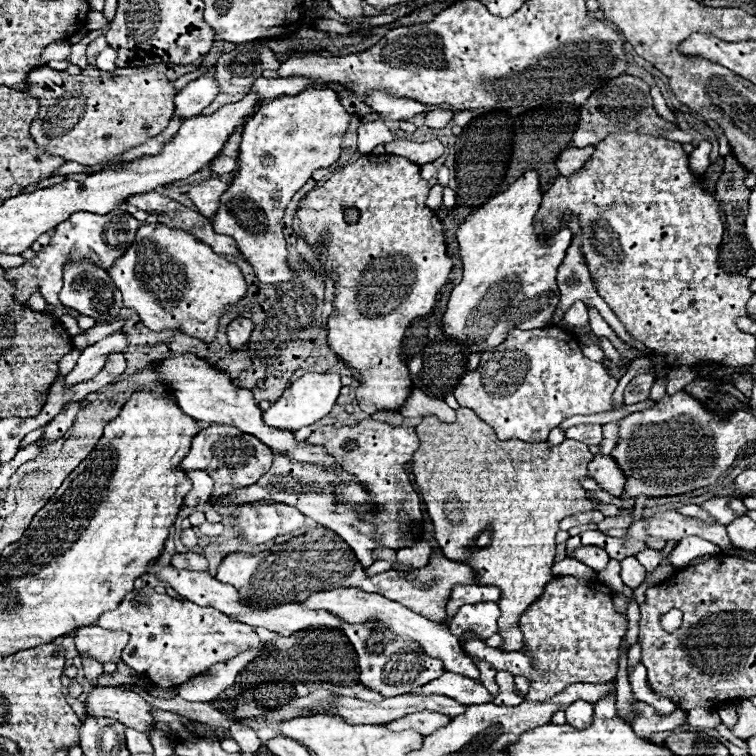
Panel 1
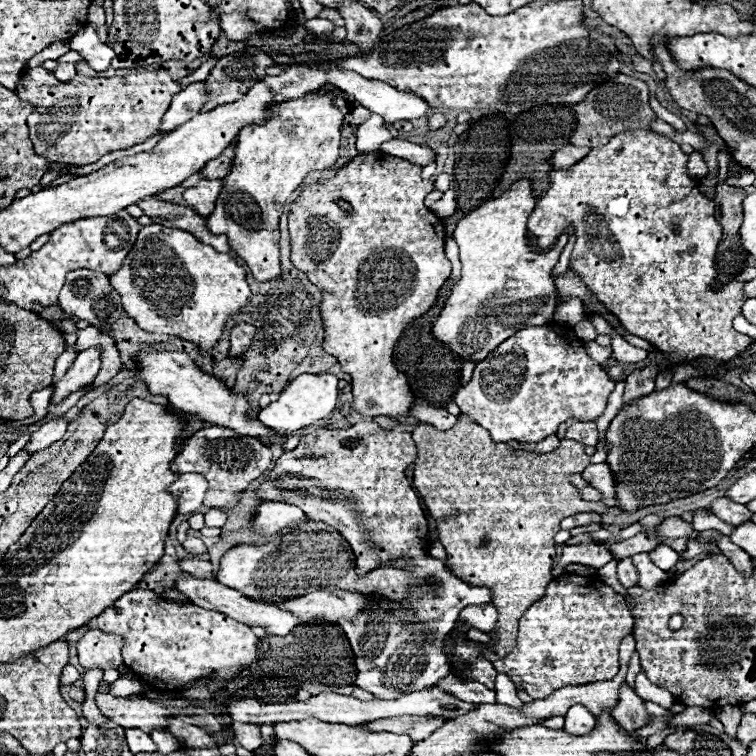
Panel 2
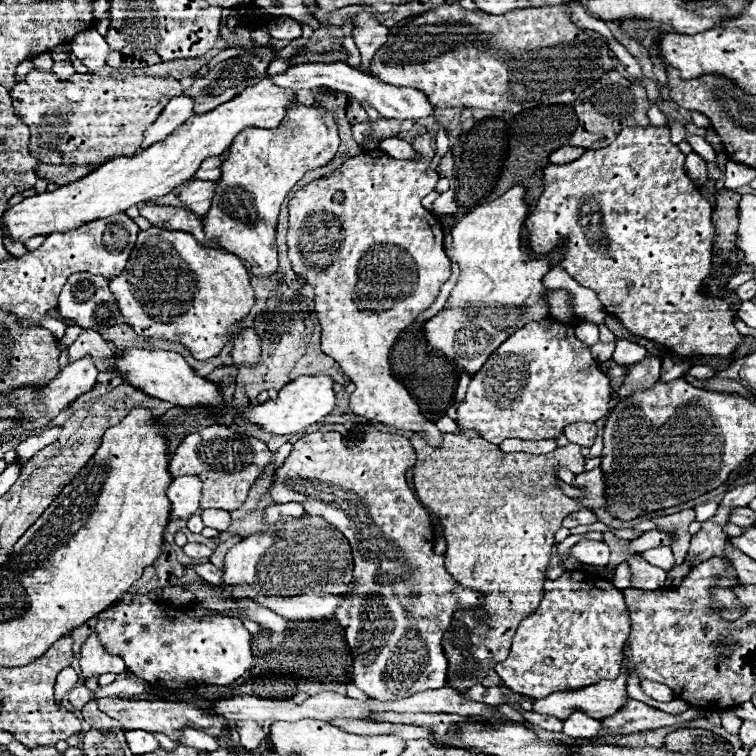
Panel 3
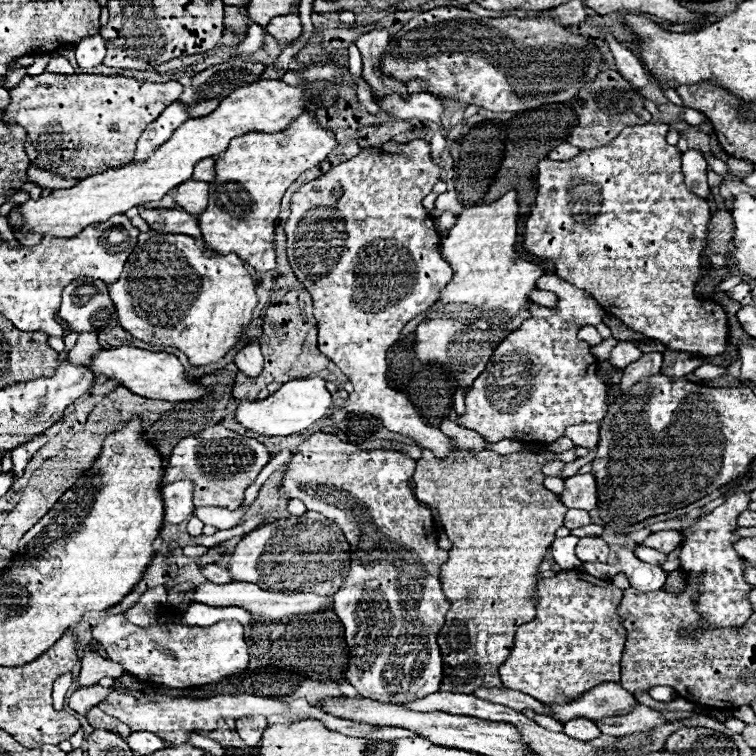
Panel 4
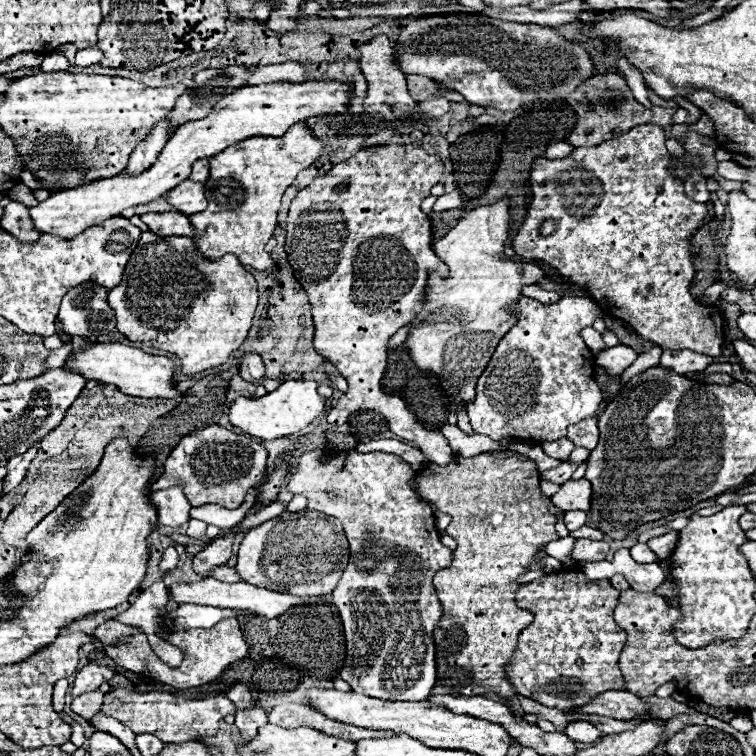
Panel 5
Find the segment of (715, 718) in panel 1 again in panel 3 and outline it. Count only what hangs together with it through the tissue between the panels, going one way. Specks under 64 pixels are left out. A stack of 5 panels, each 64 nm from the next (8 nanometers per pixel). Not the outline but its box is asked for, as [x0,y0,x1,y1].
[602,696,706,734]

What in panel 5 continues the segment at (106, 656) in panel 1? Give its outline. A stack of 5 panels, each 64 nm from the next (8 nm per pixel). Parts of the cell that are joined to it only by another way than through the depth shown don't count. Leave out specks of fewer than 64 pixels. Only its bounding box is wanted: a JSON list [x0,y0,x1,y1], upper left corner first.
[72,662,116,696]

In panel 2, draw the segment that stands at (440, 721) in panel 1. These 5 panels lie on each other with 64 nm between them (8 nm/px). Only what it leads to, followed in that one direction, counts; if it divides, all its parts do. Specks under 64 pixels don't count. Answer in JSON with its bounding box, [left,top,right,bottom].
[364,716,446,740]

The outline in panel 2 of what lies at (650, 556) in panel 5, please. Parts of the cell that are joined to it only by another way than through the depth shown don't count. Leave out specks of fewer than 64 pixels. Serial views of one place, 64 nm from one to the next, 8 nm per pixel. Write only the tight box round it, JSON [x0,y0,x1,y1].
[650,546,678,570]

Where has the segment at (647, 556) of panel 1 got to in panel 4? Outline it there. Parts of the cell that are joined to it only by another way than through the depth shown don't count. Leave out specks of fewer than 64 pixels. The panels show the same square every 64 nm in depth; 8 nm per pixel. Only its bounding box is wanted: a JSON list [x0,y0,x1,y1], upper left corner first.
[618,550,666,592]

